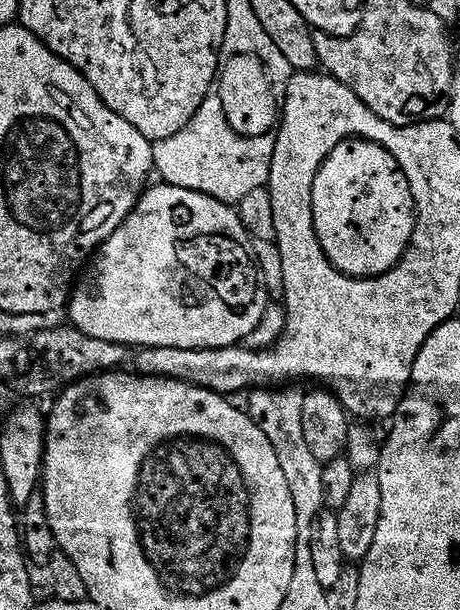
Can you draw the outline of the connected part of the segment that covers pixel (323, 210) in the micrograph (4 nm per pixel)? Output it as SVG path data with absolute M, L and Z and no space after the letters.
M362 139L343 141L320 167L311 196L314 200L315 234L319 236L321 247L332 265L346 277L379 277L399 264L411 243L417 208L411 182L388 149Z

